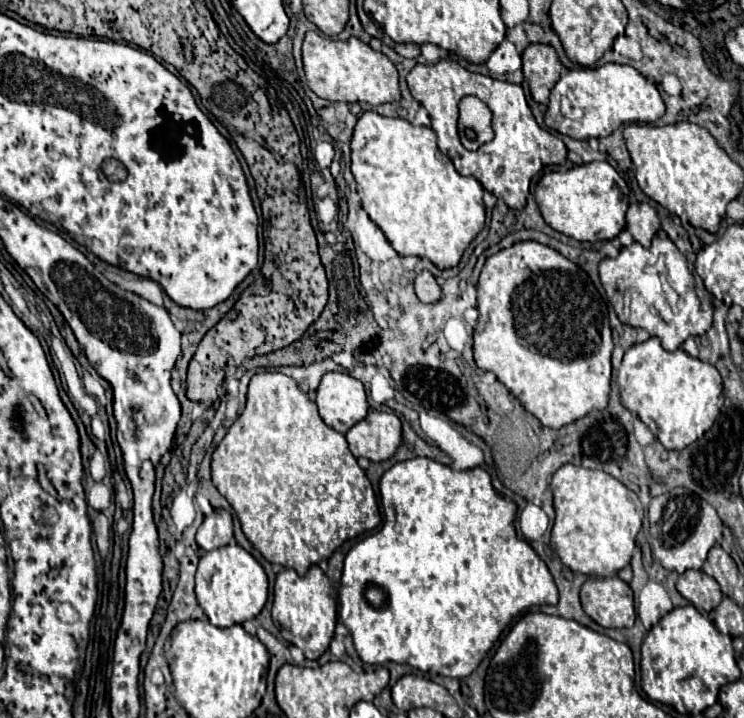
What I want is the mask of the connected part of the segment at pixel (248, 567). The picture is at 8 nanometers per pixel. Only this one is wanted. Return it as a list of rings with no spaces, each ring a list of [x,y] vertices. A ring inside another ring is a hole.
[[[236,542],[210,550],[200,558],[196,572],[196,598],[210,622],[218,628],[254,620],[268,600],[268,578],[258,560]]]

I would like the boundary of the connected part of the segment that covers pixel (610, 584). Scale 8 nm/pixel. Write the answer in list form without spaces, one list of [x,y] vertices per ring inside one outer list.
[[[618,576],[590,578],[580,590],[584,612],[604,628],[630,628],[636,620],[630,586]]]

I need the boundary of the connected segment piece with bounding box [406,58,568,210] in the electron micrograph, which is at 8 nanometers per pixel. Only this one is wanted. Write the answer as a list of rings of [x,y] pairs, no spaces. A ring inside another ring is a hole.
[[[440,60],[436,64],[416,64],[414,70],[408,74],[406,78],[408,82],[408,88],[412,92],[412,96],[428,110],[430,114],[430,120],[432,120],[432,130],[438,134],[438,148],[442,152],[446,152],[450,158],[452,158],[452,164],[454,168],[462,174],[462,176],[474,176],[482,186],[484,190],[492,192],[496,198],[502,198],[510,208],[518,208],[522,210],[526,206],[526,196],[528,196],[528,186],[530,186],[530,180],[546,166],[550,164],[556,164],[556,166],[562,166],[566,164],[566,146],[562,142],[562,138],[542,130],[532,112],[530,112],[530,106],[524,98],[524,90],[520,84],[510,84],[510,82],[502,82],[502,80],[492,80],[490,76],[482,76],[482,74],[474,74],[474,72],[468,72],[466,68],[462,68],[460,64],[456,64],[454,60]],[[466,94],[474,94],[478,96],[482,102],[486,102],[486,106],[492,110],[492,122],[494,122],[494,140],[482,144],[476,152],[468,152],[462,142],[460,142],[460,130],[458,130],[458,102],[466,96]]]

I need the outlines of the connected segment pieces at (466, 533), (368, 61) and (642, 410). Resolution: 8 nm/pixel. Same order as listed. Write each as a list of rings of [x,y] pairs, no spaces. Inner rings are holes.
[[[412,458],[394,464],[380,480],[380,500],[384,506],[384,524],[378,532],[366,536],[360,540],[344,560],[344,572],[342,572],[342,584],[340,584],[340,610],[338,616],[342,624],[350,630],[356,652],[362,662],[366,664],[382,664],[382,662],[398,662],[398,664],[410,664],[422,672],[440,674],[448,678],[466,678],[470,676],[482,658],[488,654],[488,650],[496,644],[498,636],[510,626],[510,622],[526,608],[530,606],[542,606],[542,604],[556,604],[558,602],[558,588],[554,586],[554,578],[544,564],[544,560],[534,552],[534,548],[520,540],[514,528],[516,520],[516,504],[512,500],[506,500],[498,496],[492,488],[490,476],[482,468],[472,470],[452,470],[440,462],[434,462],[430,458]]]
[[[306,32],[302,44],[304,72],[310,90],[330,102],[368,102],[368,104],[388,104],[400,100],[398,70],[382,54],[372,50],[358,38],[332,40],[318,32]]]
[[[658,338],[634,344],[624,354],[618,384],[622,406],[634,412],[666,450],[684,450],[702,438],[718,418],[724,401],[722,378],[712,364],[692,358],[682,348],[666,352]]]

